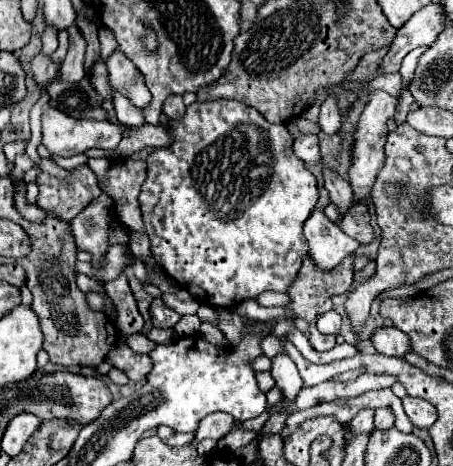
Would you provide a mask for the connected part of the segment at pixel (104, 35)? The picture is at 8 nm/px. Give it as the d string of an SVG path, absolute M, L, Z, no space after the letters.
M105 26L98 30L98 38L101 44L101 59L107 61L113 52L119 48L112 32Z

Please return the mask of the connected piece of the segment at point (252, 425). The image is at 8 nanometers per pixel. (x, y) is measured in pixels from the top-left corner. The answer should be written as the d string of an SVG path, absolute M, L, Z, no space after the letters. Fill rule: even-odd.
M268 401L268 407L266 407L266 411L260 415L260 417L254 417L254 419L248 419L248 421L244 421L244 423L240 423L240 427L238 429L244 429L244 431L260 431L262 429L262 425L266 423L266 419L268 419L268 409L272 407L272 401Z

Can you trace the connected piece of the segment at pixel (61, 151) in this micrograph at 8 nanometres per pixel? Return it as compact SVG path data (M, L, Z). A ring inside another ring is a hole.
M48 107L42 115L42 145L52 153L60 157L72 157L80 155L92 147L98 149L116 149L122 139L122 125L114 125L110 121L86 121L86 119L74 119L54 107Z

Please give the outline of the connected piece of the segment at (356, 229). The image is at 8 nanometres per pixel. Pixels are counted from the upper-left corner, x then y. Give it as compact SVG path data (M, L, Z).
M364 203L352 205L352 207L344 213L344 217L342 217L342 221L338 223L338 227L342 227L342 231L344 231L348 237L356 239L356 241L362 243L362 245L374 241L374 237L372 237L372 227L370 227L370 213L368 213L368 207L366 207Z

